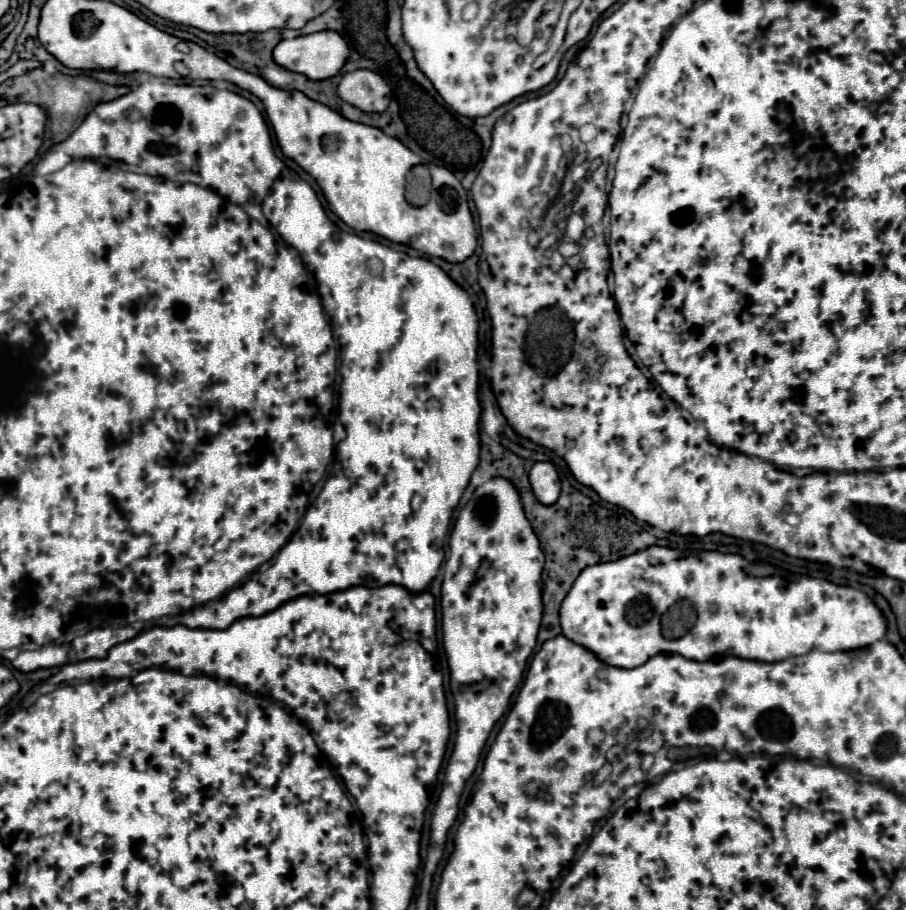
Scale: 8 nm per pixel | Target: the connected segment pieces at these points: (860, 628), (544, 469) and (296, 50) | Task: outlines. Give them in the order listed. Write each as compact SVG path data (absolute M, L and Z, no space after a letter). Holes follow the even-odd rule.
M653 545L645 551L637 551L617 561L585 567L585 571L581 571L577 583L565 597L565 603L561 603L563 635L593 651L603 663L627 669L645 663L657 653L679 653L695 661L709 661L717 655L735 655L741 659L771 663L797 657L813 649L859 651L871 647L875 641L881 641L887 635L885 615L861 589L835 585L827 579L815 577L801 577L793 583L781 575L755 577L745 573L747 561L741 555L733 553L705 551L679 559L673 555L675 553L669 547ZM655 557L659 559L659 563L653 563ZM679 599L695 601L697 623L687 635L669 641L661 635L661 615Z
M547 461L535 463L529 471L529 481L531 481L535 497L543 505L551 505L559 499L561 483L559 483L559 475L551 463L547 463Z
M319 31L319 33L305 35L305 37L283 39L273 49L273 59L289 71L303 73L305 77L309 77L313 81L321 81L321 79L335 77L343 69L343 65L349 59L349 47L345 47L345 39L341 39L341 35L337 35L337 31Z

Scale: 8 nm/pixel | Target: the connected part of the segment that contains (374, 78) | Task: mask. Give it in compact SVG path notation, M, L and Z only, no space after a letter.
M353 71L345 73L337 93L349 105L365 113L383 113L389 107L391 87L375 71Z

